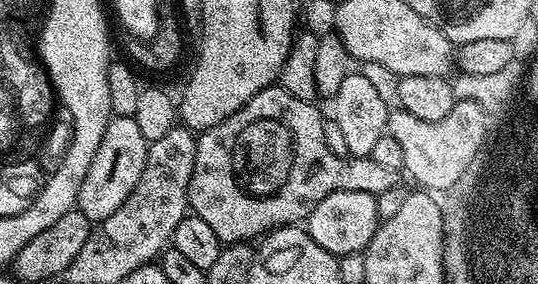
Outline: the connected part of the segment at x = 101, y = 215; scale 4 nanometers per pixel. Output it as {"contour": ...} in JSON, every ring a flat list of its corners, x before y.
{"contour":[[111,116,108,127,104,127,104,139,100,139,100,148,88,167,88,175,84,175,84,183,80,183,80,195,77,208,91,221,100,223,108,219,108,215,116,210,132,195,136,183,140,183,140,175,144,171,148,142,140,132,134,117]]}

